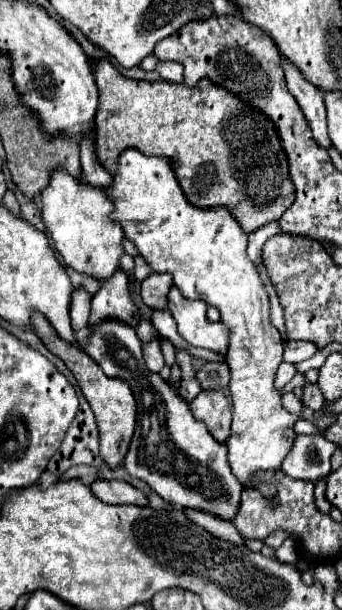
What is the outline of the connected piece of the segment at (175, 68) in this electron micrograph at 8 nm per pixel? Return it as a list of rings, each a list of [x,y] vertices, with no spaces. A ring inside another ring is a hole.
[[[160,61],[156,65],[156,71],[160,73],[160,77],[164,81],[170,81],[170,83],[182,83],[184,81],[184,69],[176,61]]]

